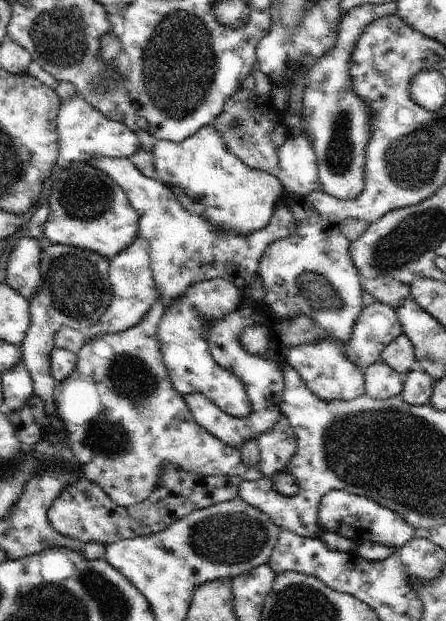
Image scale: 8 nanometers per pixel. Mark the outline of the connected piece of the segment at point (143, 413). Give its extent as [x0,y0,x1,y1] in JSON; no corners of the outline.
[54,298,262,508]

